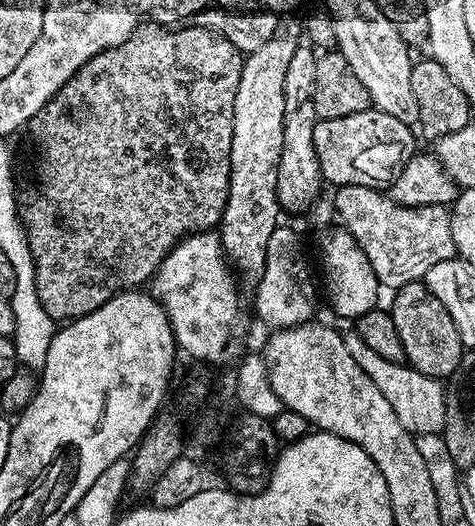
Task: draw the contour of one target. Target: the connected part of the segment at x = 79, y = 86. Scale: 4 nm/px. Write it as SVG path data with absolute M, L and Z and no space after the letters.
M145 21L129 34L127 41L91 57L91 61L84 63L55 92L51 101L39 109L37 116L29 120L27 131L33 134L41 150L41 164L37 171L41 174L41 191L46 200L35 200L29 212L24 212L23 219L35 261L35 285L39 301L54 321L78 319L99 309L99 305L103 305L117 292L131 291L148 284L157 274L158 265L167 257L167 253L171 253L171 249L175 249L177 243L189 235L212 232L220 224L229 192L235 89L239 89L239 77L243 73L244 64L241 51L211 28L179 28Z

